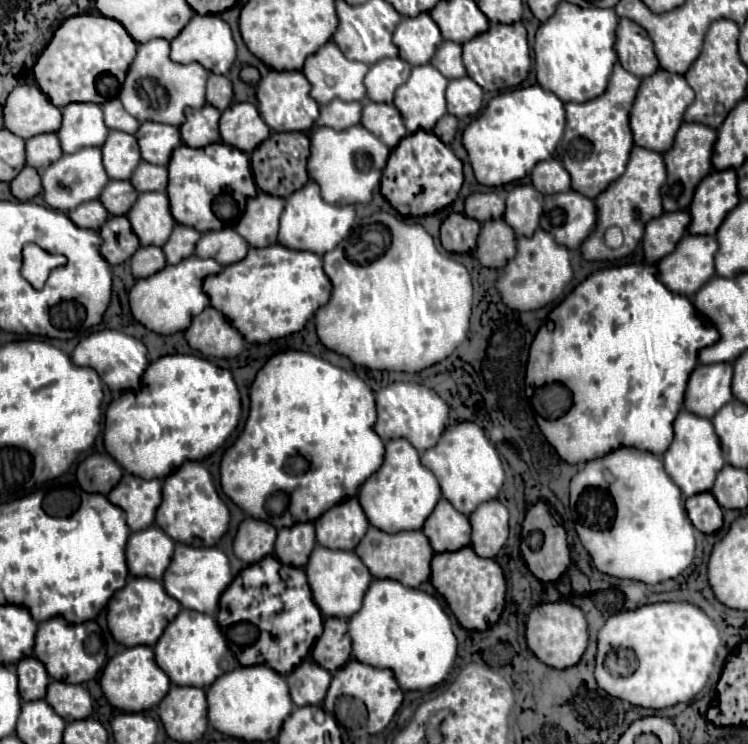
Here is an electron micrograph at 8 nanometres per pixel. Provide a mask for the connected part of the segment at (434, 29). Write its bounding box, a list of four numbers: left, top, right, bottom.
[394,13,440,65]

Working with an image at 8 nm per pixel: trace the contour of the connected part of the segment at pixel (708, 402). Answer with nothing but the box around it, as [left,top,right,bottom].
[684,363,732,419]

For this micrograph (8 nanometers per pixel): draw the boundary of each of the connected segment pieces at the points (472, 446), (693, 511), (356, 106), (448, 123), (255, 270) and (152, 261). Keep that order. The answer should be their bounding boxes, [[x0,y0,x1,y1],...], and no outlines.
[[420,421,504,515],[686,493,722,535],[314,99,362,131],[432,115,458,145],[204,245,330,343],[132,247,166,279]]

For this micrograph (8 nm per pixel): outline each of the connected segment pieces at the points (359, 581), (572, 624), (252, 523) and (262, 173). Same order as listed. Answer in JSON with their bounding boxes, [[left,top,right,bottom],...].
[[304,545,372,619],[526,601,588,669],[234,517,276,563],[252,131,310,197]]

